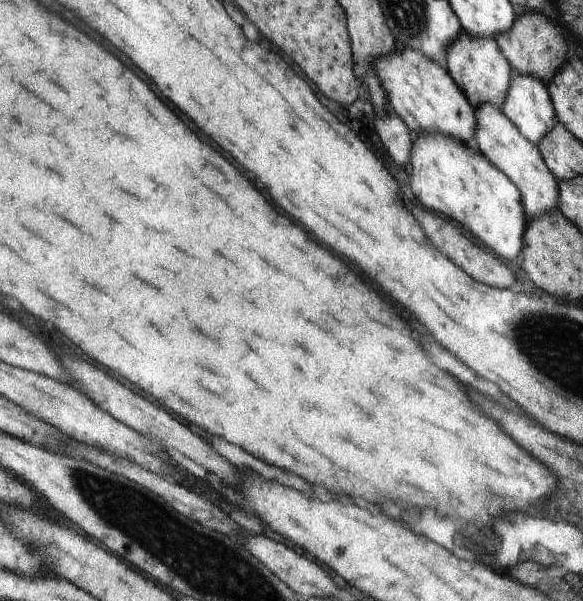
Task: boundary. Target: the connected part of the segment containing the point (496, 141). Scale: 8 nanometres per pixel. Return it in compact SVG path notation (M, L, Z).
M485 103L484 106L477 106L477 110L479 127L476 128L474 147L484 153L494 165L497 164L497 168L501 168L501 172L509 176L509 180L520 189L521 196L525 198L525 212L529 212L529 218L540 218L544 212L555 209L559 182L541 156L539 145L530 141L495 105Z

